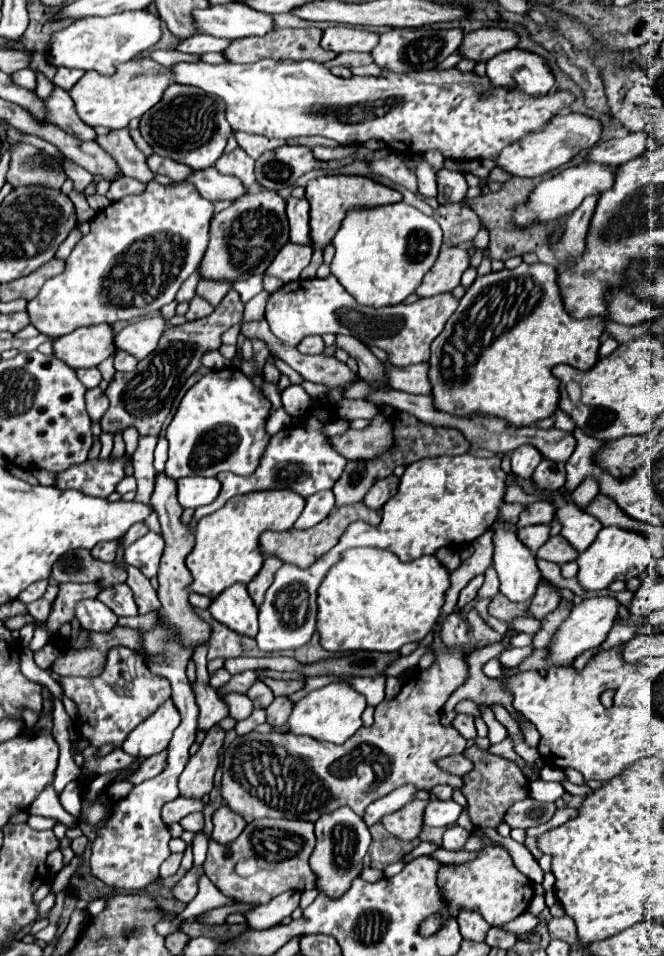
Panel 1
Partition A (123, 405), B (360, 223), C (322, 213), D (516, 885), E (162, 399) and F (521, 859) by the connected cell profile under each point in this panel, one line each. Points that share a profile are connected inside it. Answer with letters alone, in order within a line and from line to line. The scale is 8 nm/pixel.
A E
B
C
D
F

